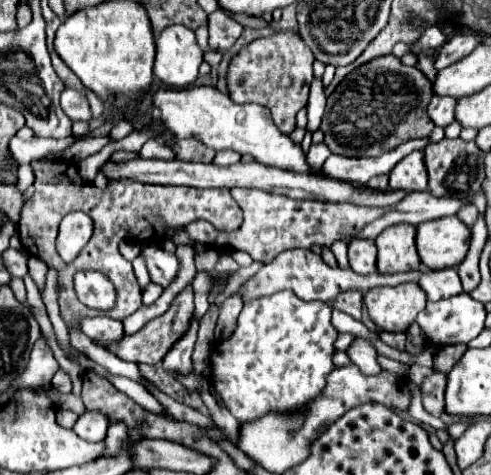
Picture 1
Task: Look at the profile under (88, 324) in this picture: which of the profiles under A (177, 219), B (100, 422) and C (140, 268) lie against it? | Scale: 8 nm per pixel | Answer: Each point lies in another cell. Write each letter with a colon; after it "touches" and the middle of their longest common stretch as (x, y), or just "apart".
A: touches (99, 314)
B: apart
C: apart

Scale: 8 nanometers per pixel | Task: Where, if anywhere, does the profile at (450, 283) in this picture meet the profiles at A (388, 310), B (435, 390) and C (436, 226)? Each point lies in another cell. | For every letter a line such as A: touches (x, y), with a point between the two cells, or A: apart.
A: touches (422, 290)
B: apart
C: touches (441, 268)

